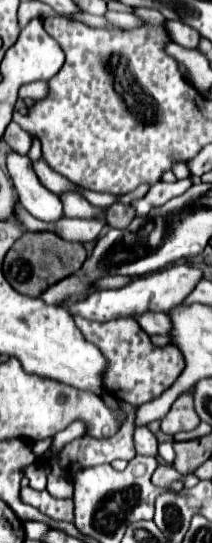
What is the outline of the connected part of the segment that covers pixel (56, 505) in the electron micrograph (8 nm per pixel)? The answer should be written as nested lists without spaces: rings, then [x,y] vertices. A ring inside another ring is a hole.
[[[22,488],[20,500],[24,504],[34,506],[36,510],[40,510],[42,514],[46,514],[54,520],[68,520],[68,522],[74,520],[74,502],[72,500],[58,500],[58,498],[50,496],[46,490],[36,492],[32,488]]]

